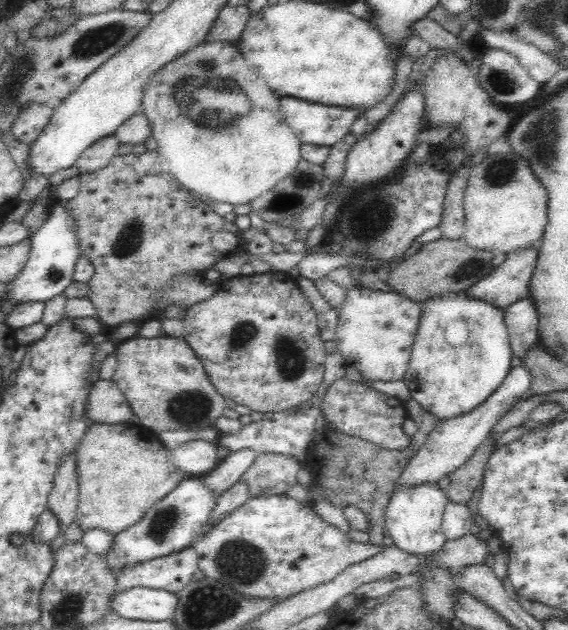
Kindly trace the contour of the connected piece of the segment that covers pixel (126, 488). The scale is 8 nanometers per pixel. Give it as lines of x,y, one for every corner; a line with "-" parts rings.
93,423
75,451
75,468
78,482
75,522
84,532
90,529
102,529
113,534
126,531
172,489
176,489
183,479
190,477
188,472
174,464
170,450
158,441
156,433
130,423

